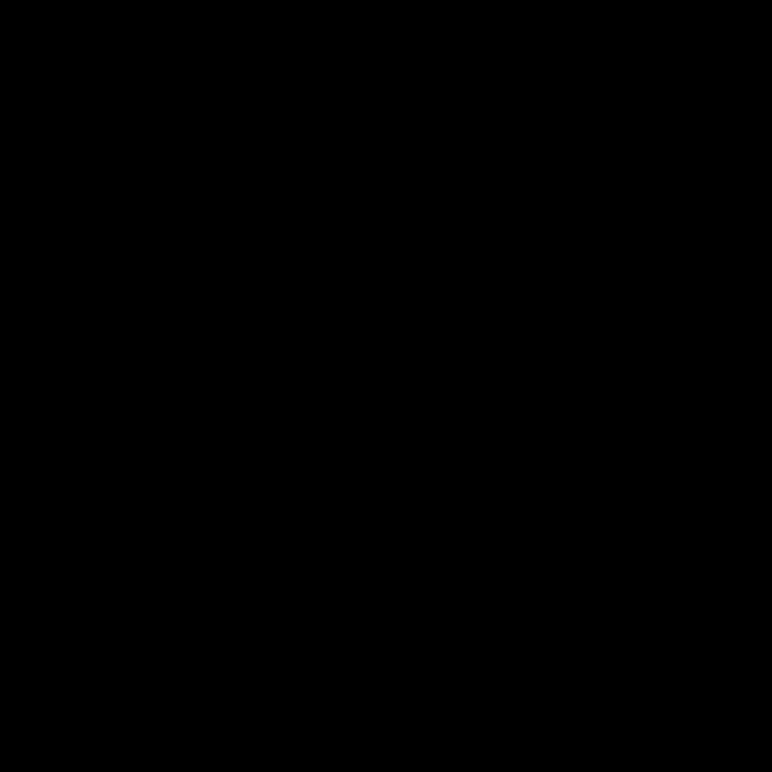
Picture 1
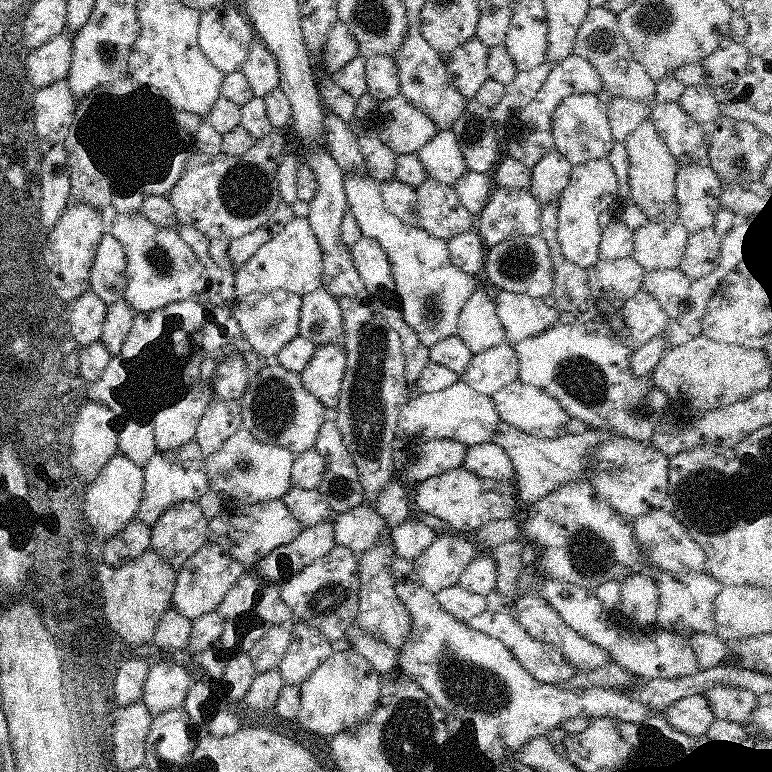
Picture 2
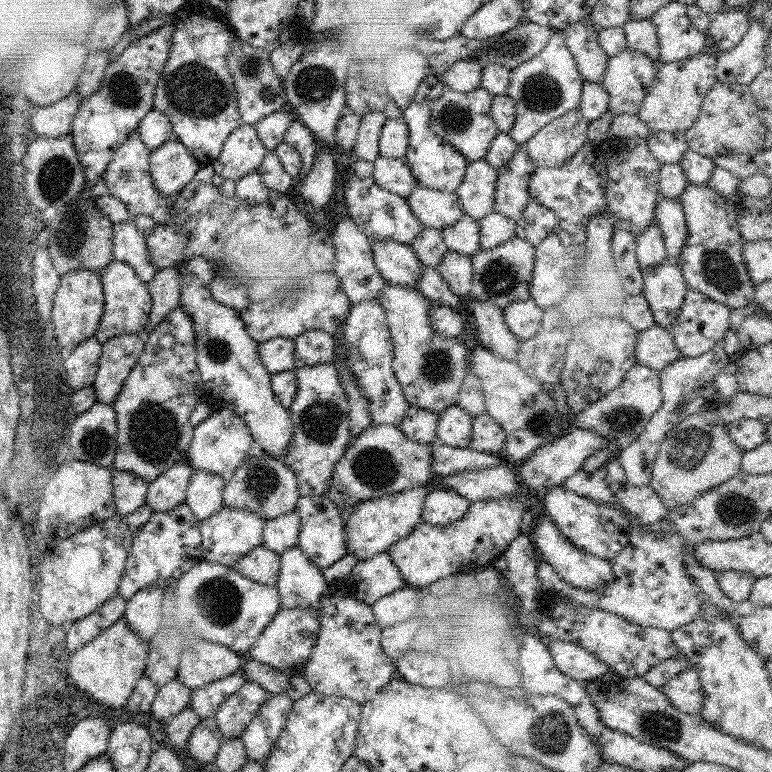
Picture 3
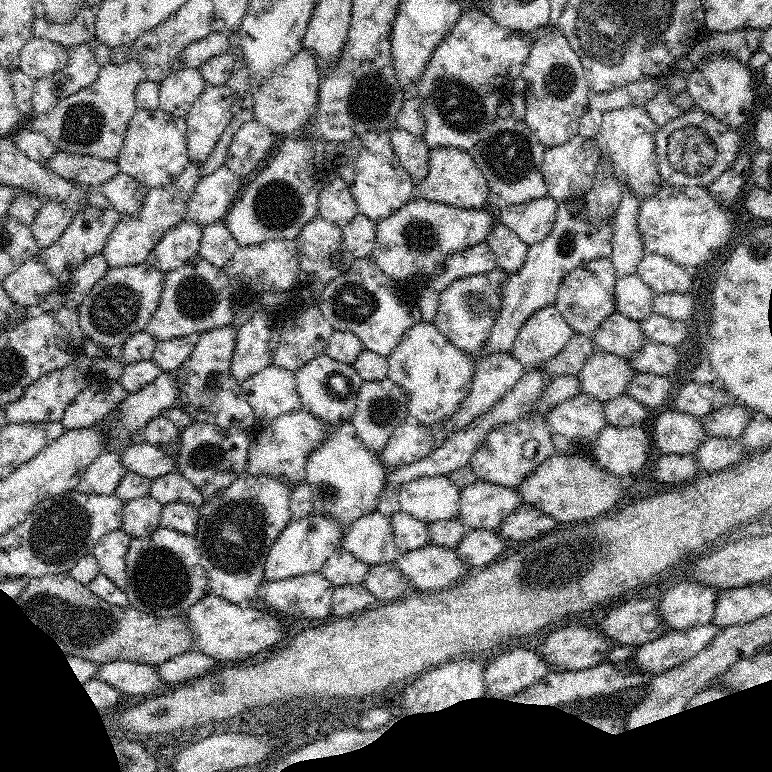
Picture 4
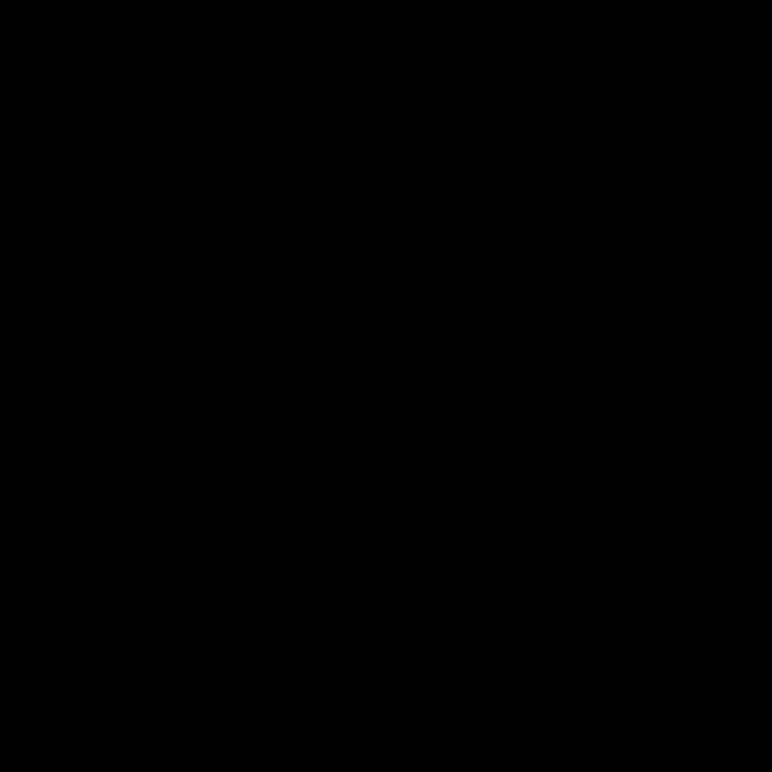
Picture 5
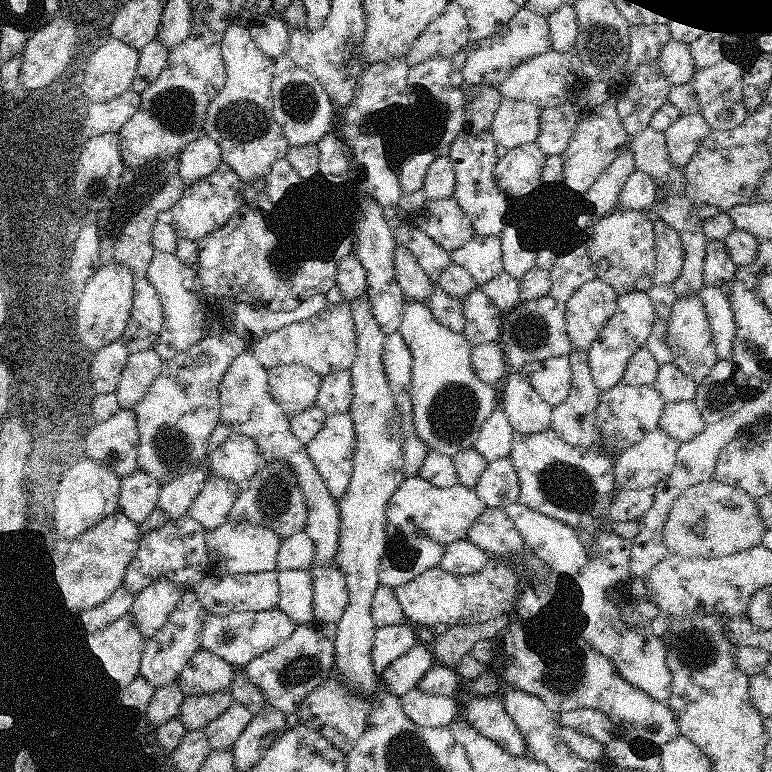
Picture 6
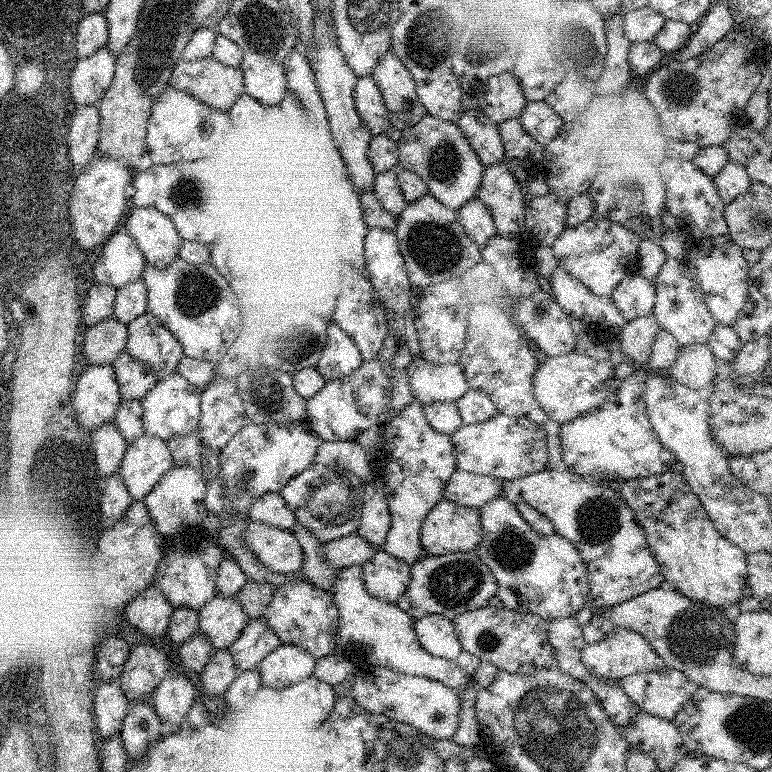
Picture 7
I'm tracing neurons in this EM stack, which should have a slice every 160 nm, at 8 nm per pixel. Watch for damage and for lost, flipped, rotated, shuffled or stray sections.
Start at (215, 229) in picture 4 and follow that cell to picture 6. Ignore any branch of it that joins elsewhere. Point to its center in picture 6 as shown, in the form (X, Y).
(488, 361)

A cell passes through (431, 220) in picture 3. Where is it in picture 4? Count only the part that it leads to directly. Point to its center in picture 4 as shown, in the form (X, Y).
(179, 246)

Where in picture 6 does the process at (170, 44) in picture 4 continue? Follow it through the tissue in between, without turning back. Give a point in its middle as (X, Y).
(673, 388)

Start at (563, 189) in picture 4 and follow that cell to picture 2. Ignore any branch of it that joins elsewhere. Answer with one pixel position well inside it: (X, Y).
(460, 604)

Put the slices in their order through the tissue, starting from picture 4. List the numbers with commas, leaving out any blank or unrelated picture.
4, 7, 2, 6, 3

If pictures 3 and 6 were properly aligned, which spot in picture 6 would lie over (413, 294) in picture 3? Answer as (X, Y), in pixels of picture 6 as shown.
(438, 343)

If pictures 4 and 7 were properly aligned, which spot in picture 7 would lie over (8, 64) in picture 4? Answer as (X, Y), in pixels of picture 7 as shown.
(716, 138)

